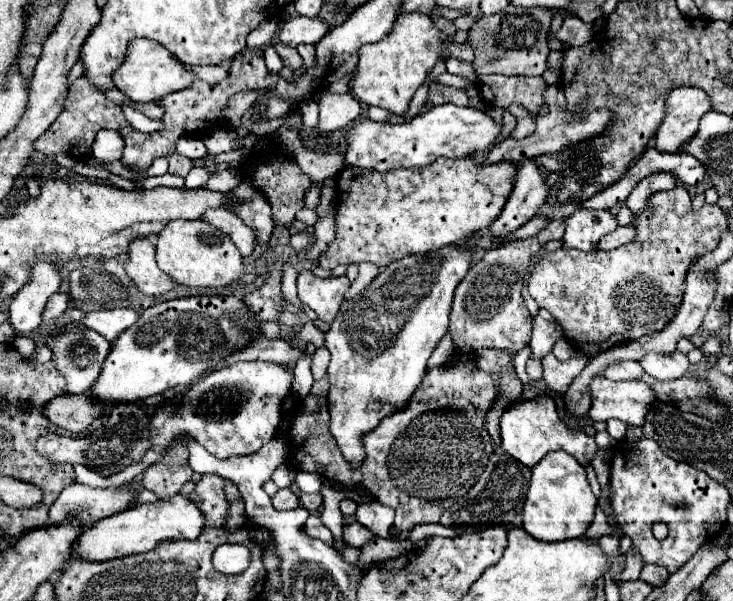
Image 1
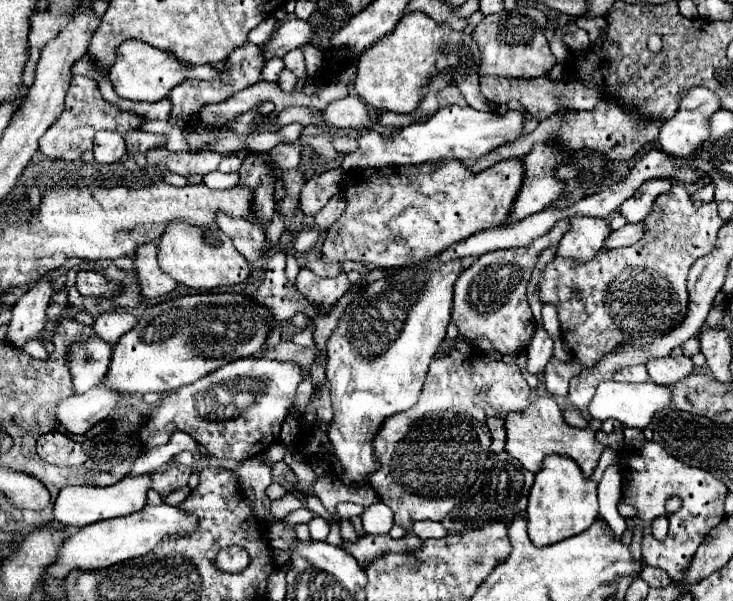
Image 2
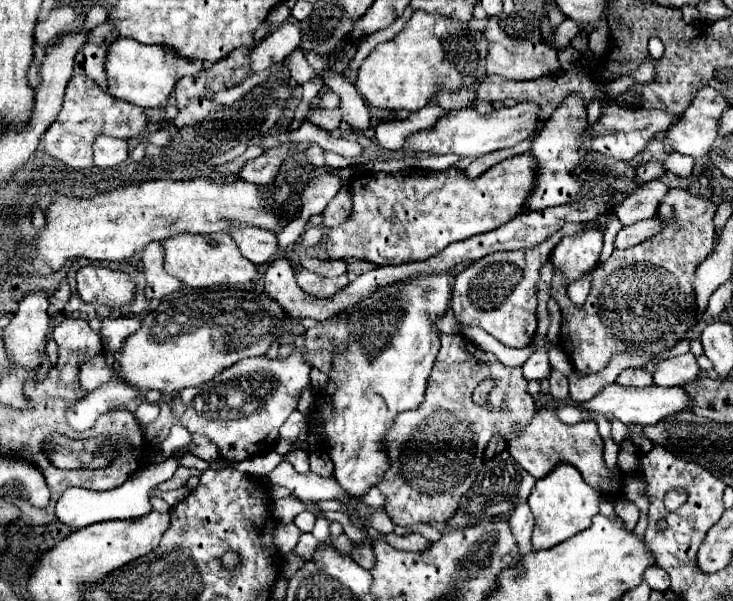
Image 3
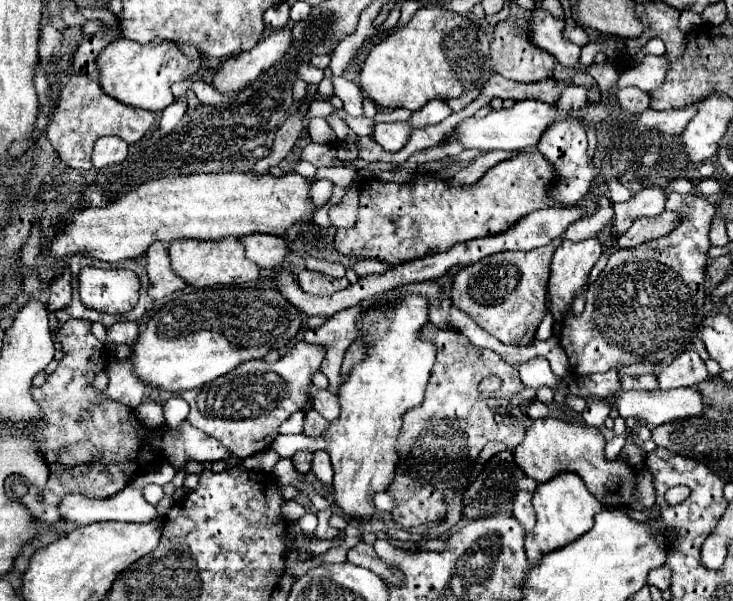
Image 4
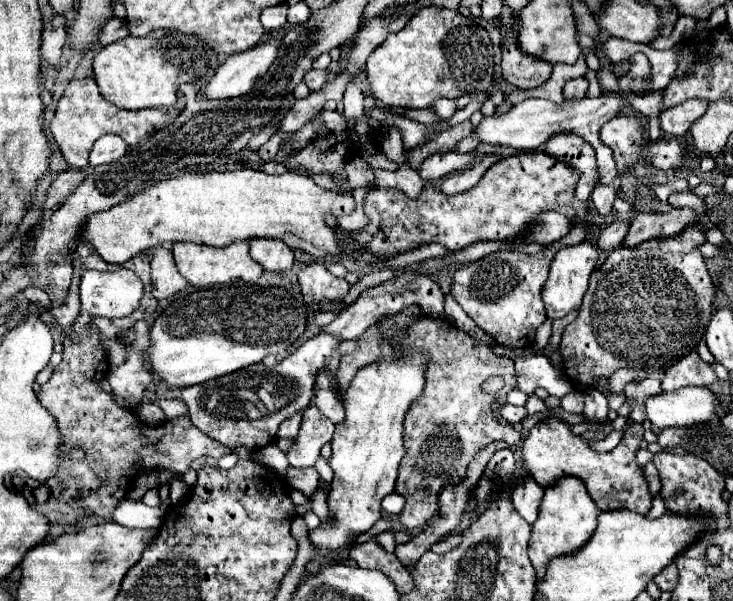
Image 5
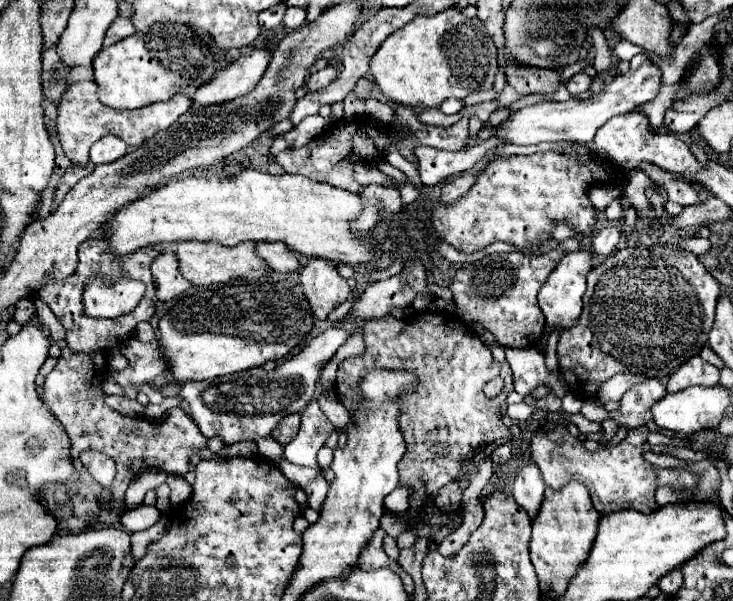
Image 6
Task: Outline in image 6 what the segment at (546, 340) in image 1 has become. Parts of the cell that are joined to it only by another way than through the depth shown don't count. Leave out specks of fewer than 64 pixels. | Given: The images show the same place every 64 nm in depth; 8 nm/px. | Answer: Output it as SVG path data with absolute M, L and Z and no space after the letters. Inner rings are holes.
M504 347L506 362L512 368L514 374L514 392L526 396L536 386L544 384L554 392L558 398L562 398L568 390L566 382L560 380L558 374L548 372L544 364L544 354L536 348L510 348Z

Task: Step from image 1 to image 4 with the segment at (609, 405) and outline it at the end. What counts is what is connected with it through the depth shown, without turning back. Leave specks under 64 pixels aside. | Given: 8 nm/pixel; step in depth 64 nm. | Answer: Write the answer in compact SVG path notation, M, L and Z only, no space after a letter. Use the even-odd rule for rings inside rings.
M658 388L652 392L624 390L620 396L616 396L616 406L622 418L638 416L652 426L698 418L704 414L704 402L698 388Z

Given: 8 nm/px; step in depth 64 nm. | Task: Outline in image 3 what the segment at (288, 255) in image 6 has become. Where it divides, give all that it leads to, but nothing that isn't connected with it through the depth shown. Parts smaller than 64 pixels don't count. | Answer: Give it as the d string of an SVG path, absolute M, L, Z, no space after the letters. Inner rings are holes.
M232 228L230 236L236 240L240 252L250 262L254 262L256 266L272 262L276 258L276 254L280 252L278 238L270 230L262 230L262 228Z

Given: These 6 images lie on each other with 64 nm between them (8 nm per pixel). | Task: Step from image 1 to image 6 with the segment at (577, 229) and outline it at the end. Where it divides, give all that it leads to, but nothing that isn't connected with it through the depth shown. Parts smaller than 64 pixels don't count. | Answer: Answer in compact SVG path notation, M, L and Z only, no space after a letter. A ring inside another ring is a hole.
M570 252L568 256L564 256L560 260L560 264L554 268L550 278L546 280L546 284L540 288L538 304L540 304L540 310L546 318L548 332L572 328L578 322L580 312L582 312L582 296L586 292L586 274L590 268L592 268L592 254L590 252Z

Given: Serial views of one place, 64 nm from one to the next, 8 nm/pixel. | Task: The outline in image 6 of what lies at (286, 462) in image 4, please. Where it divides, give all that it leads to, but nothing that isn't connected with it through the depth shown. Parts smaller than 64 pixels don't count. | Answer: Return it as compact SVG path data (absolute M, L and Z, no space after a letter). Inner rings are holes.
M268 436L268 438L258 438L256 444L258 444L258 452L260 452L266 460L278 464L278 458L280 458L280 454L284 452L284 448L282 448L274 438L270 438L270 436Z

